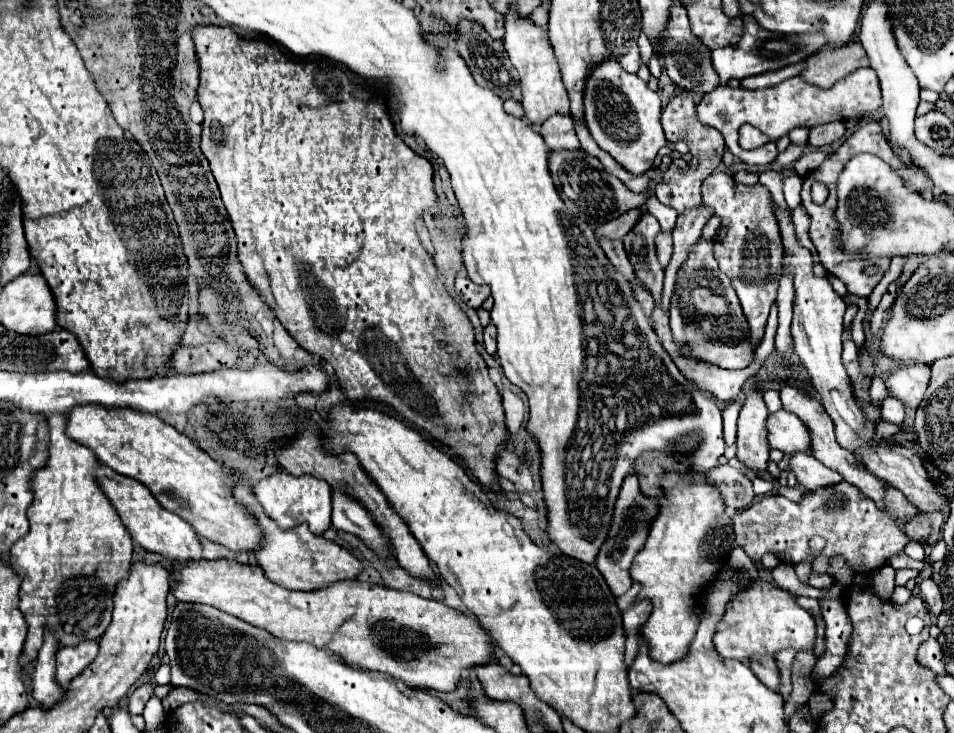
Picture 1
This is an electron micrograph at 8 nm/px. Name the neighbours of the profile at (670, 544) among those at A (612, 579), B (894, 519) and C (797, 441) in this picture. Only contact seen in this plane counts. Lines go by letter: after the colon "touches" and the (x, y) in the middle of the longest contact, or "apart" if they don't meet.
A: touches (645, 542)
B: touches (733, 529)
C: apart

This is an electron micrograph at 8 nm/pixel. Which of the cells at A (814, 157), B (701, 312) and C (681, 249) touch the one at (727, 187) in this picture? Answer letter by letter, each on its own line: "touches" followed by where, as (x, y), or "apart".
A: apart
B: touches (742, 311)
C: touches (708, 207)

